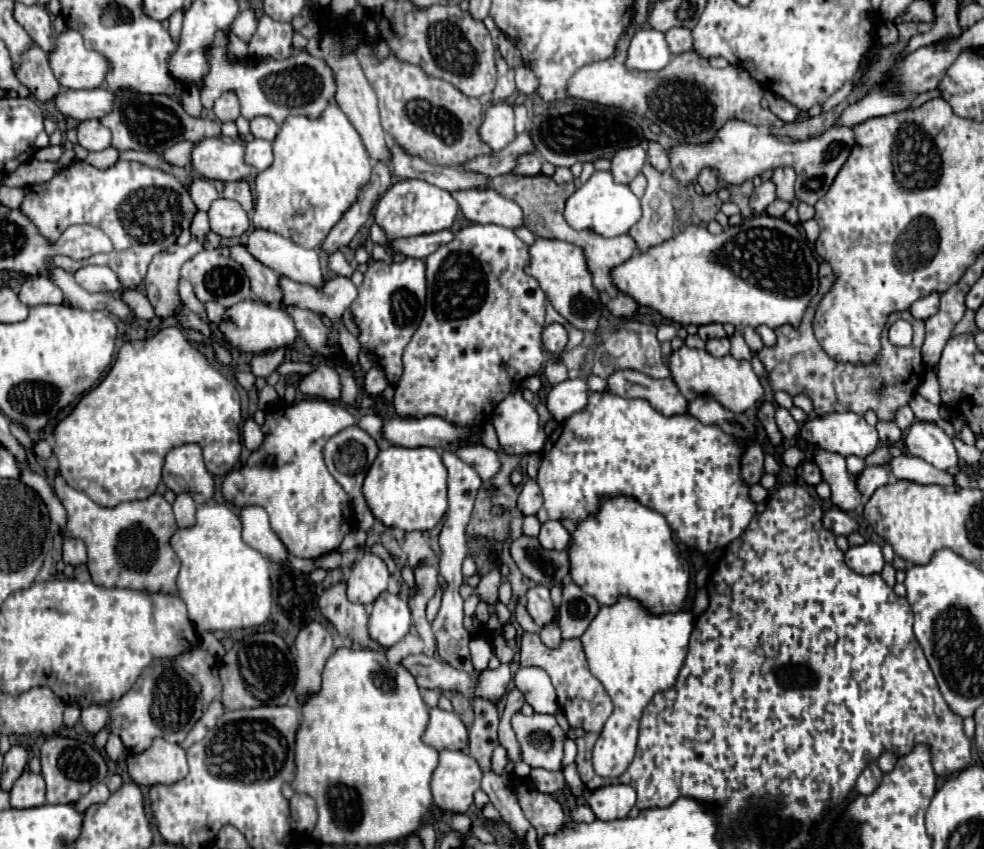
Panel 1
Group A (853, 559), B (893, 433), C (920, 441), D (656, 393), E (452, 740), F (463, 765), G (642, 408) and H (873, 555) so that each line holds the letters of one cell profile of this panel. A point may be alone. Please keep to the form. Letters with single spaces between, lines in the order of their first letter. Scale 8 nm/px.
A H
B
C
D
E
F
G

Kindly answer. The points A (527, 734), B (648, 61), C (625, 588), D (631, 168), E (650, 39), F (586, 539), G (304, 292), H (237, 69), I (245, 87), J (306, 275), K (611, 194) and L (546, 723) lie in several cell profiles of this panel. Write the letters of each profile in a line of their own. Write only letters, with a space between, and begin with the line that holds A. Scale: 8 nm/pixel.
A L
B E
C F
D
G
H I
J
K

